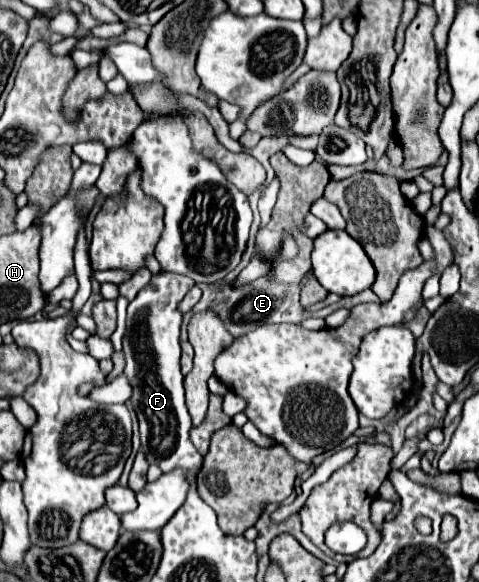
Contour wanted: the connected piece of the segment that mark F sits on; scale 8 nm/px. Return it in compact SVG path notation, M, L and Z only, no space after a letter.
M159 272L127 308L127 328L123 336L125 376L133 386L131 404L139 420L141 450L145 452L147 462L157 464L163 472L173 468L195 470L201 466L201 454L189 440L191 418L185 406L183 374L179 368L179 336L183 324L179 302L193 284L195 282L183 274Z

